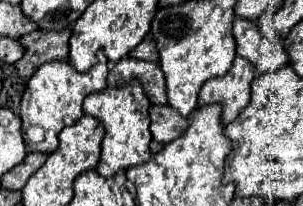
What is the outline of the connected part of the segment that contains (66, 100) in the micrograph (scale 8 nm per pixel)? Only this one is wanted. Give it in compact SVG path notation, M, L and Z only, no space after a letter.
M99 53L97 65L93 65L93 69L89 73L77 73L67 61L49 61L47 65L41 65L41 69L35 71L33 77L29 79L27 89L21 97L19 117L21 117L23 135L31 125L39 125L45 131L45 139L41 143L27 141L27 147L31 151L45 153L45 155L53 153L59 145L57 135L61 133L61 129L67 125L73 125L83 115L83 111L81 111L83 99L87 95L103 91L107 87L107 81L105 81L107 73L109 73L109 69L107 69L107 59L103 57L103 53Z

